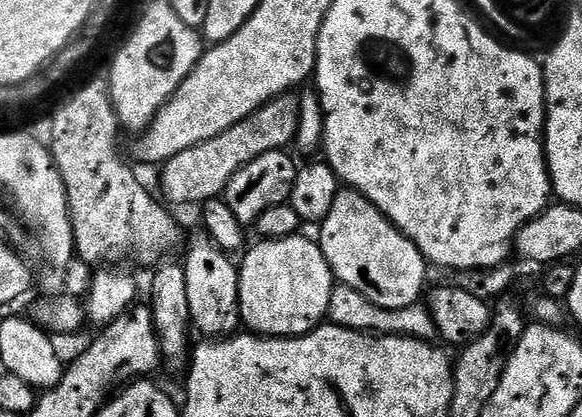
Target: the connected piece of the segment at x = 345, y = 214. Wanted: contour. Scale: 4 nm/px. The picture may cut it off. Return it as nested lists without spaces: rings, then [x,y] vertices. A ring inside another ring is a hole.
[[[341,190],[335,197],[335,205],[331,205],[331,213],[327,213],[325,220],[319,225],[319,231],[323,257],[327,257],[329,268],[333,270],[334,280],[338,284],[363,293],[367,301],[383,309],[407,309],[407,305],[422,302],[427,291],[425,278],[430,271],[425,254],[376,205],[367,201],[367,197],[357,191]]]

